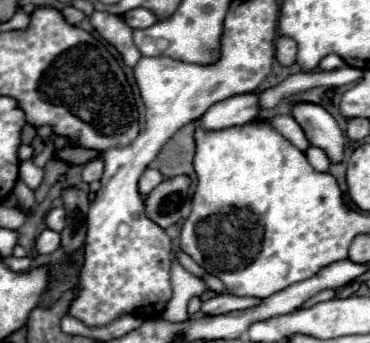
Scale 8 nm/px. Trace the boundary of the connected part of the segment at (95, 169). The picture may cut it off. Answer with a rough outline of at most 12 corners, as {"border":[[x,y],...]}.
{"border":[[94,158],[84,166],[82,180],[94,182],[102,176],[104,162]]}

